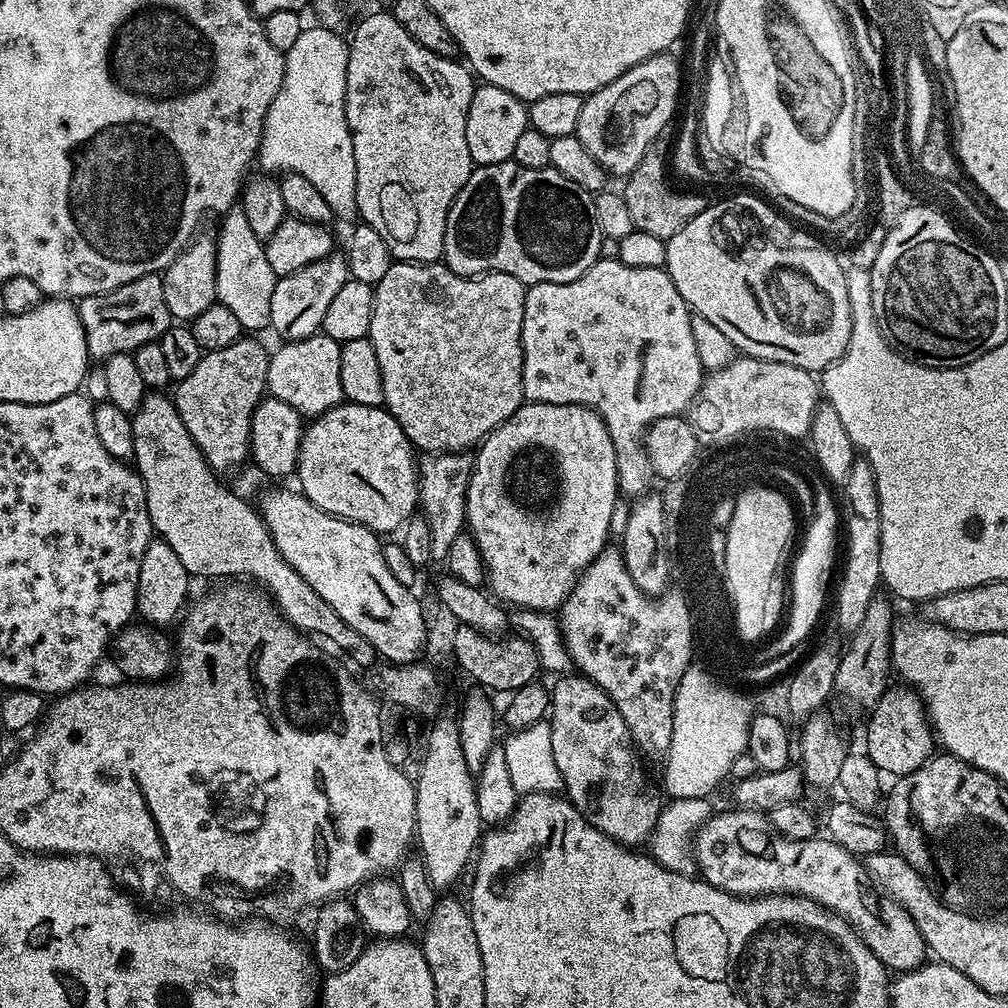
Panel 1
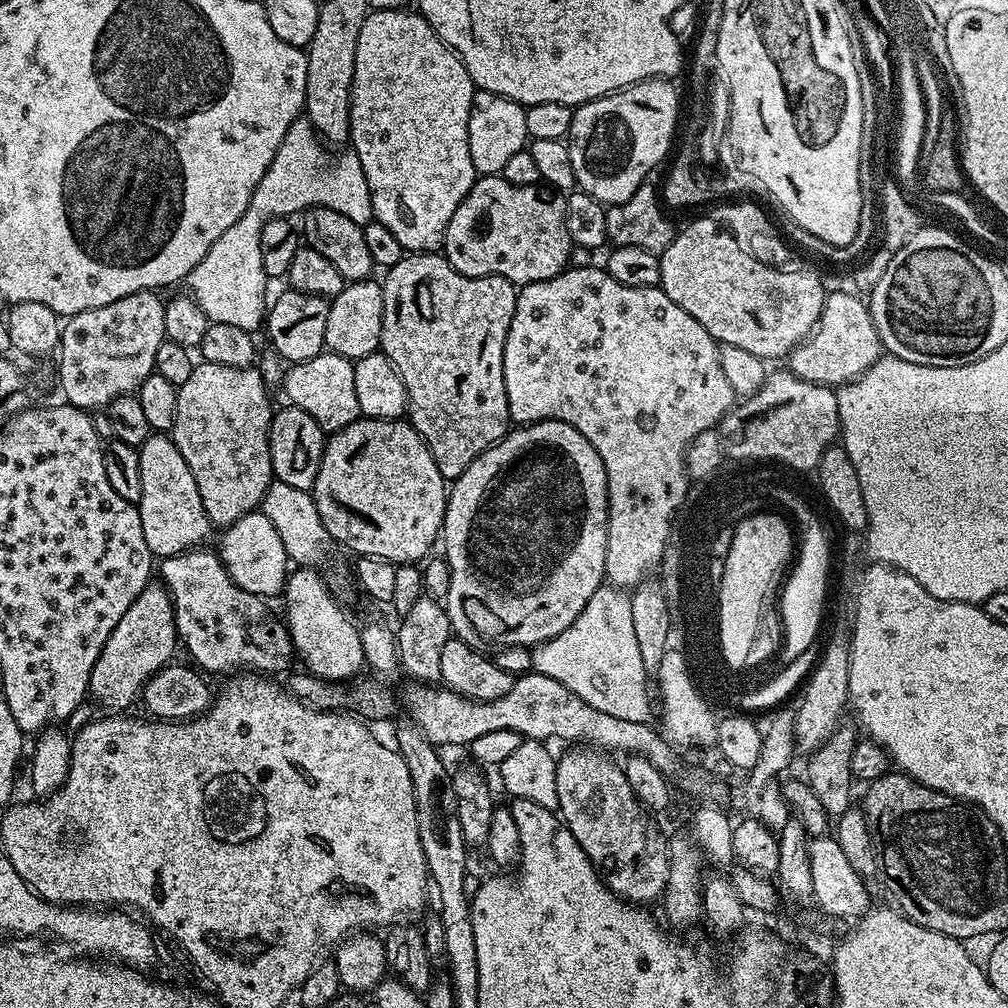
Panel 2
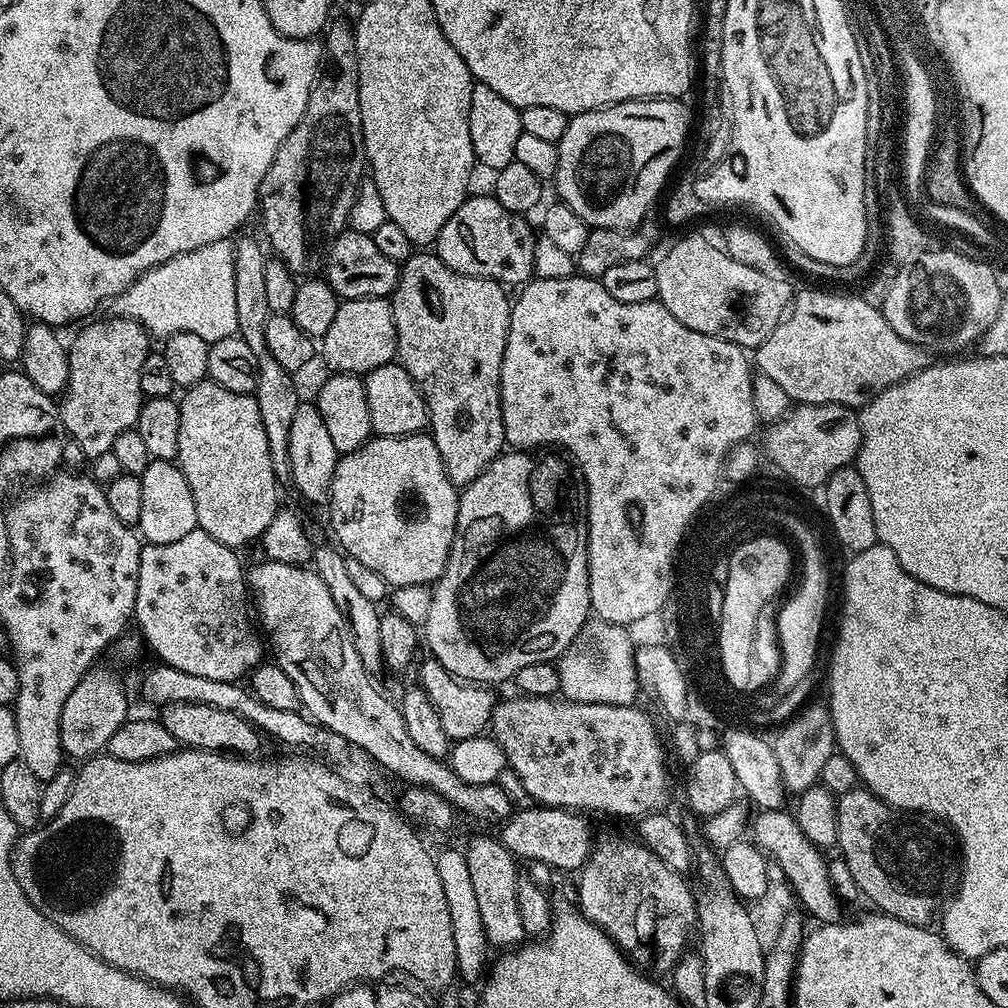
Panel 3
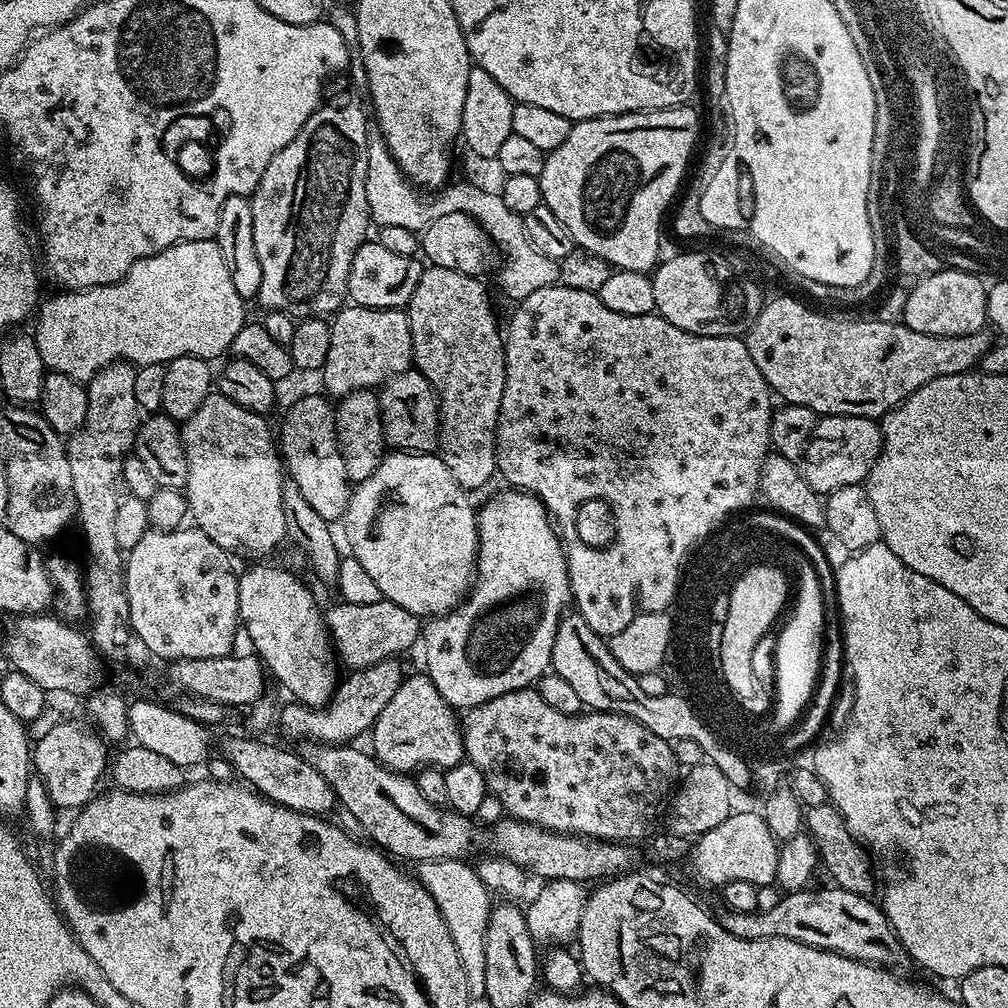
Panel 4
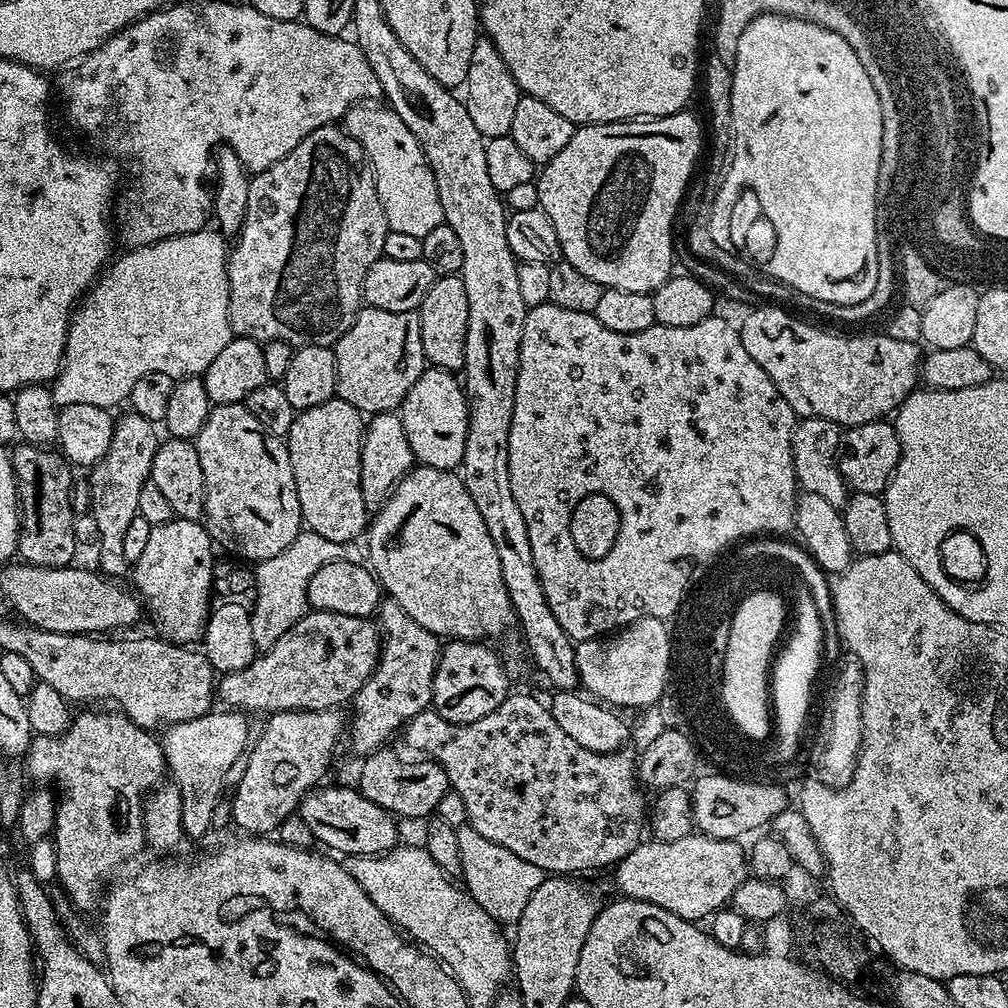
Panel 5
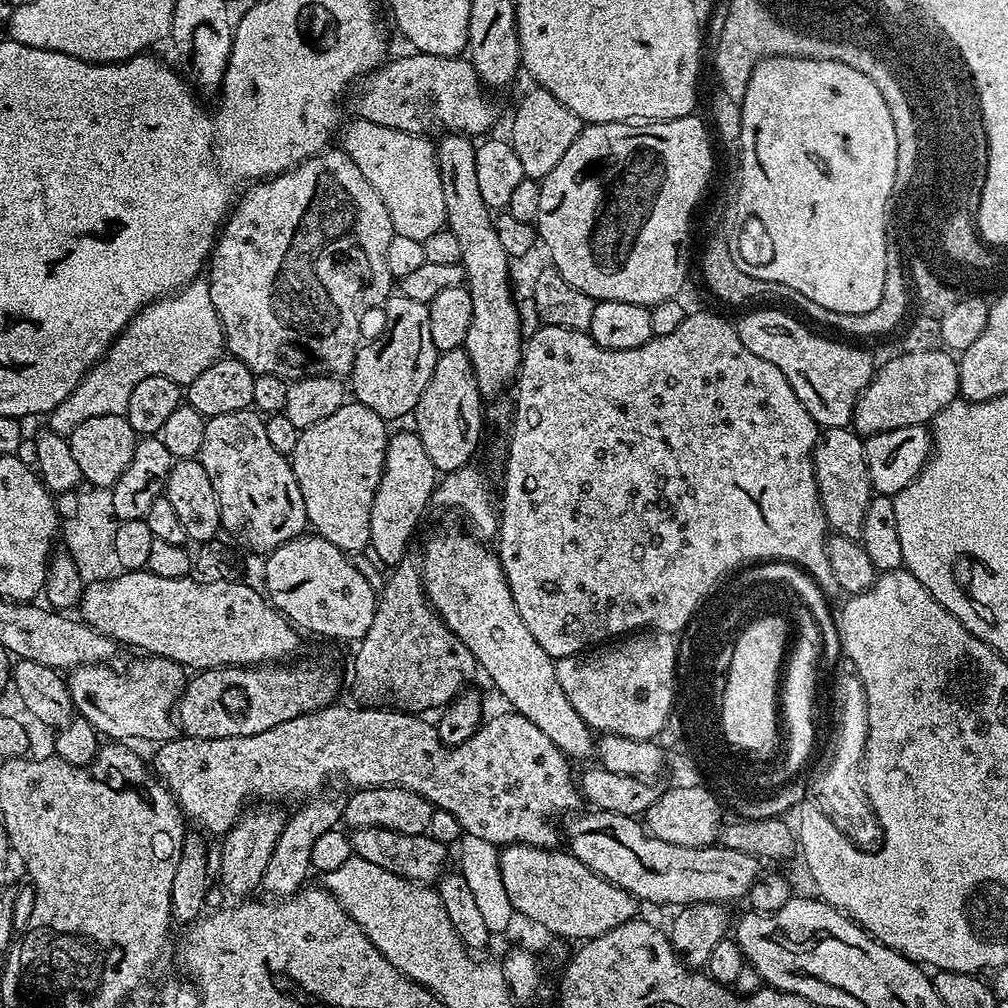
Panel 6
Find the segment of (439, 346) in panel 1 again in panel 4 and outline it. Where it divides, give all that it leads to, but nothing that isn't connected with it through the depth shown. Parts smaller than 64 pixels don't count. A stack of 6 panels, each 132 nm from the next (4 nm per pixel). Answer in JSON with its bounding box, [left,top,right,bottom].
[407,266,506,490]

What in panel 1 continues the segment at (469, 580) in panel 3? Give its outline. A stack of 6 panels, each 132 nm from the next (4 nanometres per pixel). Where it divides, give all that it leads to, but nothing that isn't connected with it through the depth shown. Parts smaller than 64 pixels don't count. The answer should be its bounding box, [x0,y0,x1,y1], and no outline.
[466,402,620,613]

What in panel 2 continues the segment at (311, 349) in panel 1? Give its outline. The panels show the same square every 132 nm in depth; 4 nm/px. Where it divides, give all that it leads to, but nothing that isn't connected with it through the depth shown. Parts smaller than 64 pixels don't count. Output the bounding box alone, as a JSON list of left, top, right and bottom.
[282,350,361,434]

